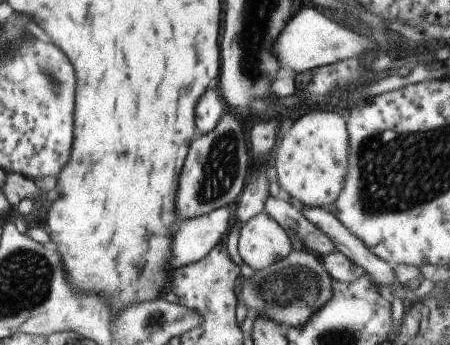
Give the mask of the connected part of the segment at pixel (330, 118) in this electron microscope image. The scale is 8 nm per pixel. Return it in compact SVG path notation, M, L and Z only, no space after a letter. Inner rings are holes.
M333 109L311 111L297 118L283 135L280 145L275 149L274 166L279 187L293 201L320 208L337 203L350 171L347 126L345 119L340 113L333 113Z

